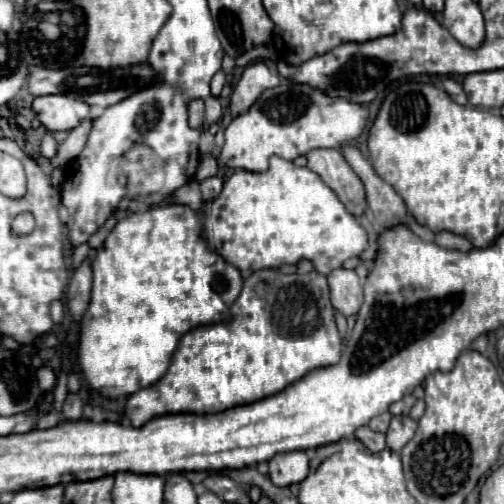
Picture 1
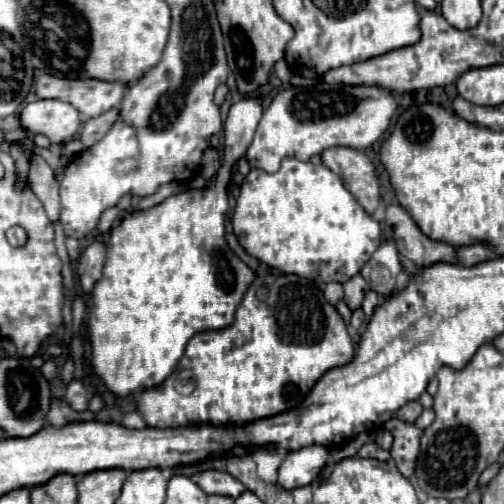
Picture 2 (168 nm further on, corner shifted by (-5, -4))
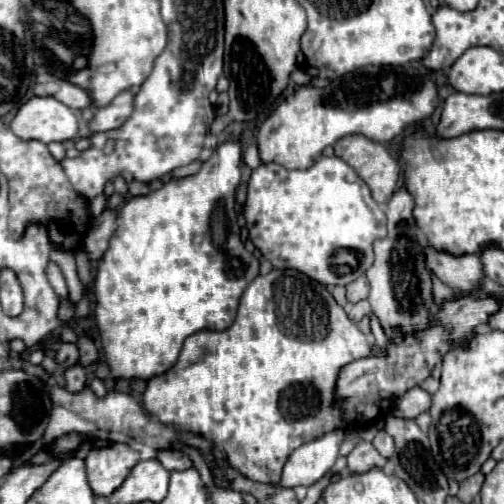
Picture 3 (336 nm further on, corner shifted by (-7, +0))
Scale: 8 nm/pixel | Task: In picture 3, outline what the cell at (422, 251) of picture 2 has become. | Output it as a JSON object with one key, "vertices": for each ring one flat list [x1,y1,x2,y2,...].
{"vertices":[[425,246,423,254,427,268,449,288,467,292,467,290,475,290,475,286,481,286,483,272,477,254,455,256,443,250,435,250,433,246]]}

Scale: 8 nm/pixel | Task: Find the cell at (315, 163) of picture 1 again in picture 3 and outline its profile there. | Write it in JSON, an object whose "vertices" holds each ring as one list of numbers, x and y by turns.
{"vertices":[[353,134,335,142,333,148,335,156,345,160,369,186,377,204,389,202,399,180,399,164,383,144]]}

